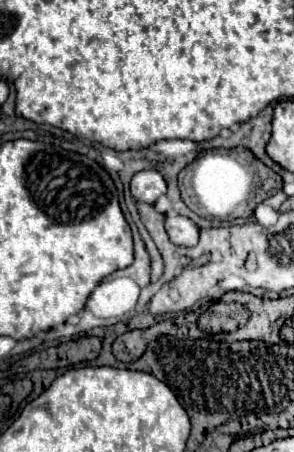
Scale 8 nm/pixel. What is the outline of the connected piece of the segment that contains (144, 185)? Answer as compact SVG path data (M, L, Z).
M156 169L140 171L132 177L130 191L142 203L156 203L156 199L166 193L166 181Z

